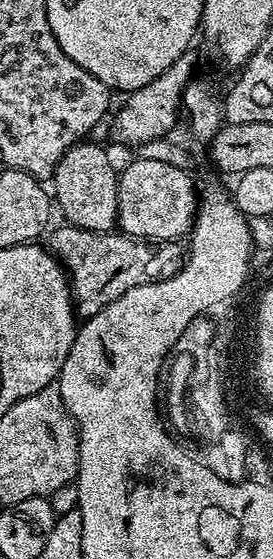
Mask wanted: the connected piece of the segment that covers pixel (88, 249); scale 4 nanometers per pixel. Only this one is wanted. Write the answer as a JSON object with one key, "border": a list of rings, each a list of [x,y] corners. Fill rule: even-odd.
{"border":[[[61,225],[51,235],[48,250],[57,256],[69,276],[75,311],[81,317],[99,313],[111,301],[123,297],[127,289],[170,279],[181,271],[183,247],[181,251],[182,244],[176,239],[135,239],[124,233],[88,231],[68,225]]]}

